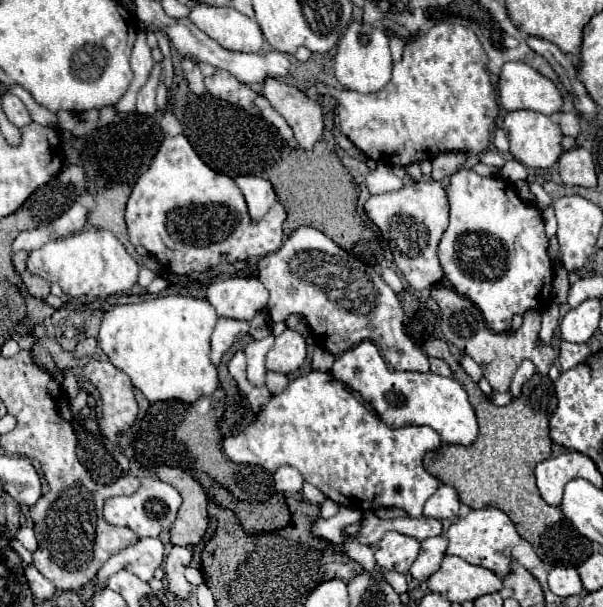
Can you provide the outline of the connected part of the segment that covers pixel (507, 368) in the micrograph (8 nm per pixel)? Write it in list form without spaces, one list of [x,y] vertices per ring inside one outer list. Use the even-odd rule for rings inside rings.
[[[432,287],[432,299],[438,303],[440,307],[440,317],[442,317],[442,333],[448,339],[448,343],[452,343],[454,347],[458,347],[464,355],[472,357],[478,365],[482,365],[484,377],[488,379],[488,383],[492,385],[494,391],[508,391],[512,375],[516,373],[516,367],[524,361],[524,359],[532,359],[538,367],[542,375],[548,375],[550,365],[554,363],[554,351],[552,347],[538,347],[536,339],[538,339],[538,331],[540,331],[540,313],[538,311],[526,311],[524,313],[524,323],[518,331],[506,331],[506,333],[494,333],[484,325],[482,313],[480,309],[464,299],[462,295],[454,293],[448,287]]]

